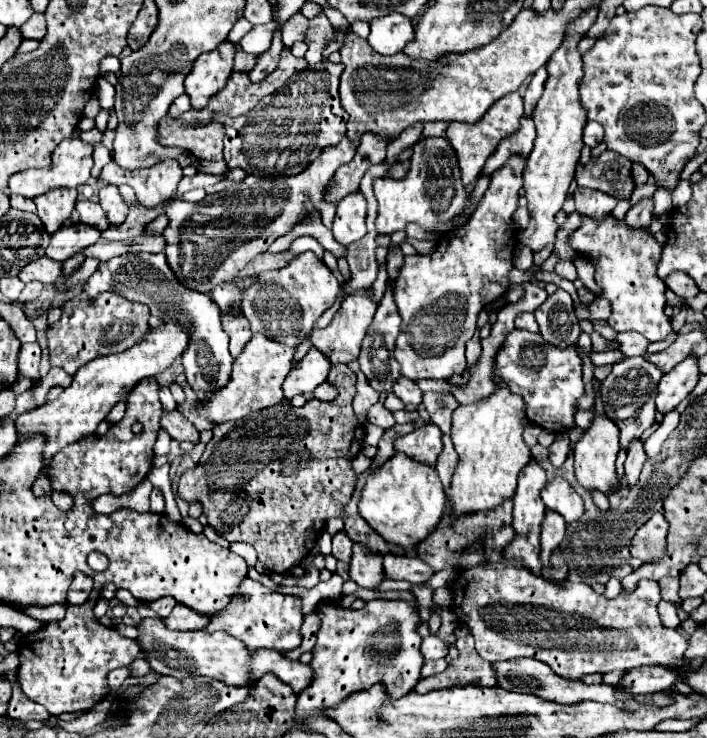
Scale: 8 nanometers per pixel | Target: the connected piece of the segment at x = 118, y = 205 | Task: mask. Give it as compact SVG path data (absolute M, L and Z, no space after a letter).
M106 186L100 190L100 206L104 208L110 224L114 226L122 224L128 216L128 204L124 202L116 186Z

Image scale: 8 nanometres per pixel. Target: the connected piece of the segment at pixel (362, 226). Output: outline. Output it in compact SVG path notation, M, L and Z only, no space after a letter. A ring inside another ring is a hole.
M352 192L350 196L342 198L334 218L334 238L336 242L348 246L366 234L366 198L362 192Z

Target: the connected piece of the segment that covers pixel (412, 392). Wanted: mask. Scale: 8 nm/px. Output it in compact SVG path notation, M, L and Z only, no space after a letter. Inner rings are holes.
M402 378L394 384L394 394L404 402L404 404L414 404L418 406L422 402L422 390L408 378Z

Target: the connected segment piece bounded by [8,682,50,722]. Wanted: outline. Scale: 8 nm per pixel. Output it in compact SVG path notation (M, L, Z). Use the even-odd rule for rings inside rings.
M18 682L12 684L12 700L10 700L10 708L8 708L8 716L14 720L40 720L46 722L50 718L48 710L32 700L26 698L26 694L22 692L22 688L18 686Z

